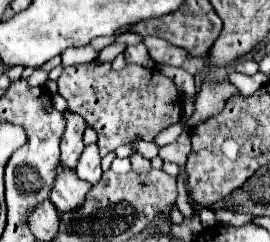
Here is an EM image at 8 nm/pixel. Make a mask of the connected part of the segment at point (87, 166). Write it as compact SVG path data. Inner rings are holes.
M97 144L85 146L83 156L79 158L79 164L77 164L75 172L81 180L87 180L91 184L97 184L101 180L101 156L99 156Z

